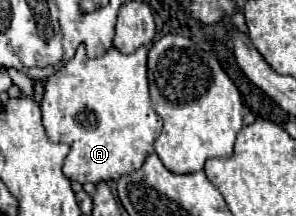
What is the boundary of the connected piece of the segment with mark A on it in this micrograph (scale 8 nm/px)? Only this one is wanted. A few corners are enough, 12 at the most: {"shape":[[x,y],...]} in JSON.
{"shape":[[147,48],[75,58],[43,126],[81,184],[139,170],[163,128]]}

